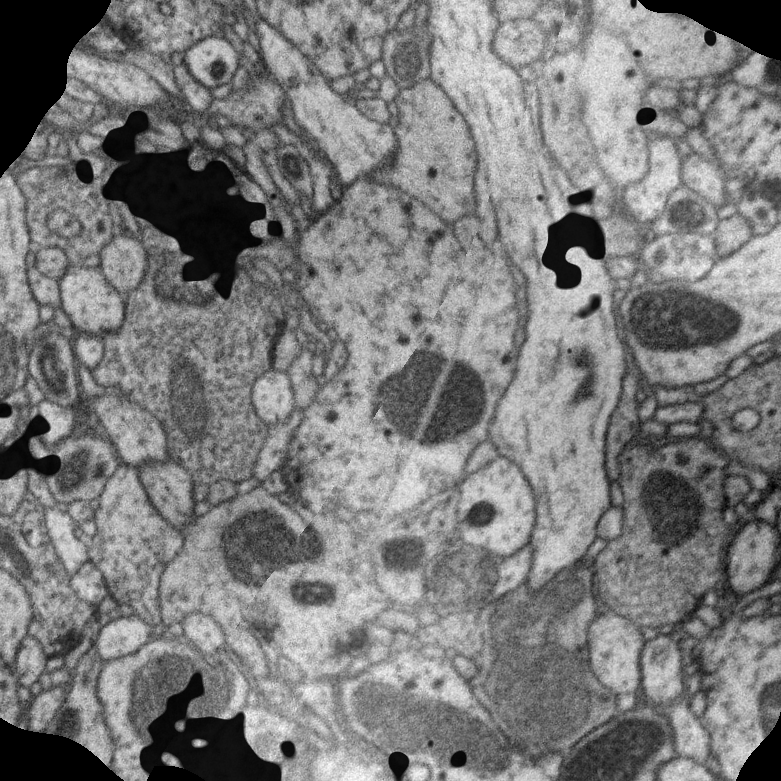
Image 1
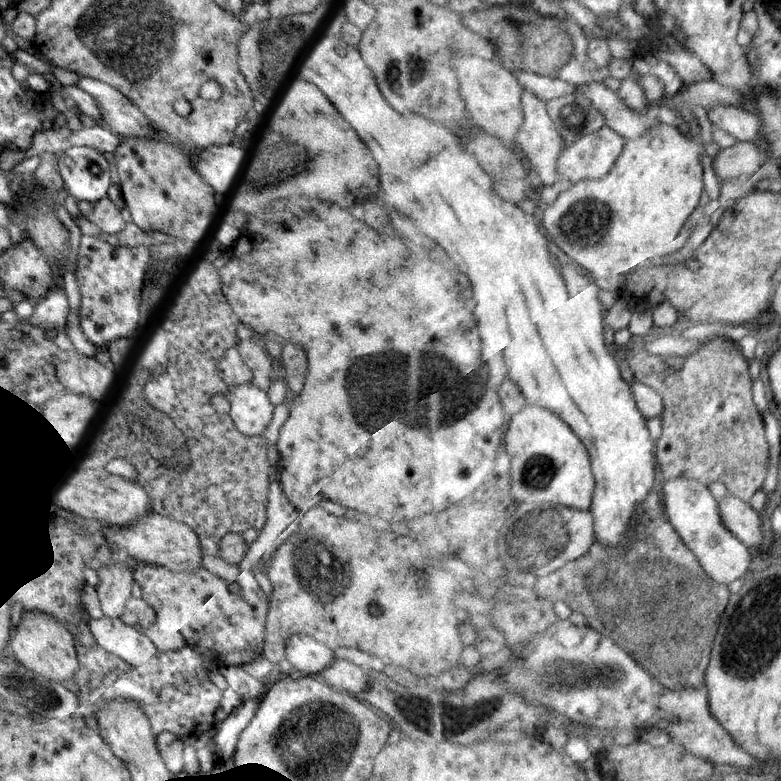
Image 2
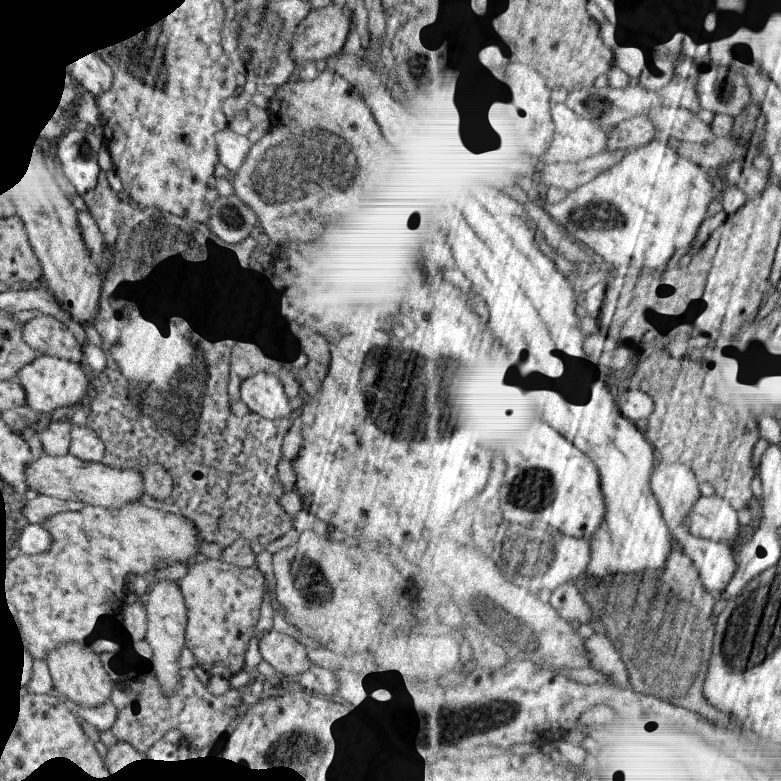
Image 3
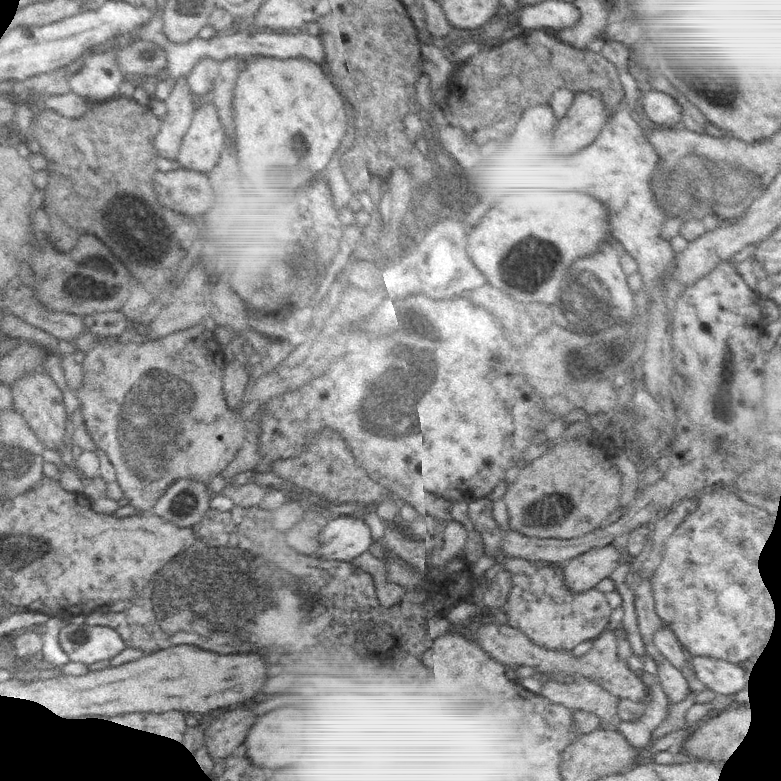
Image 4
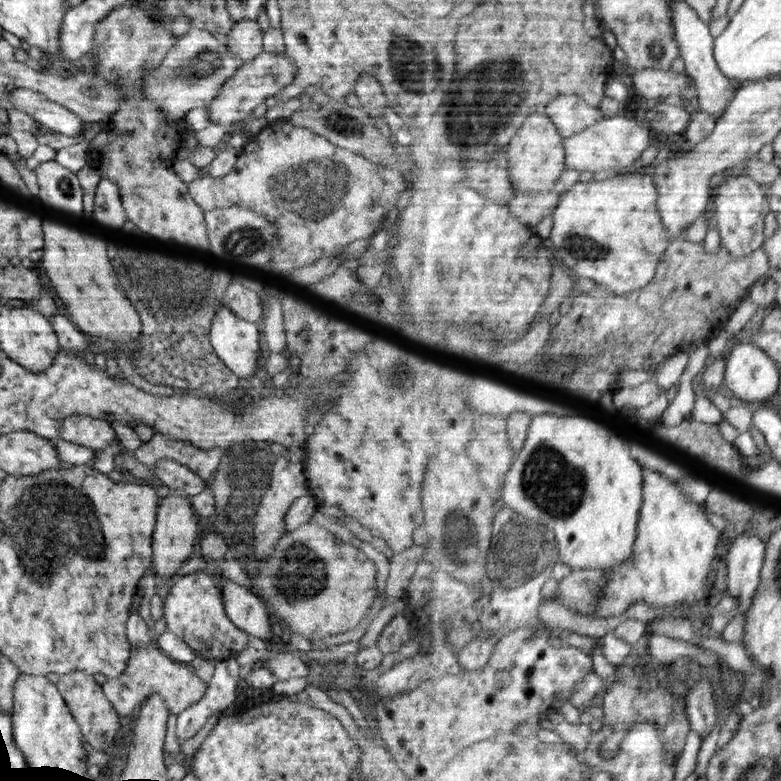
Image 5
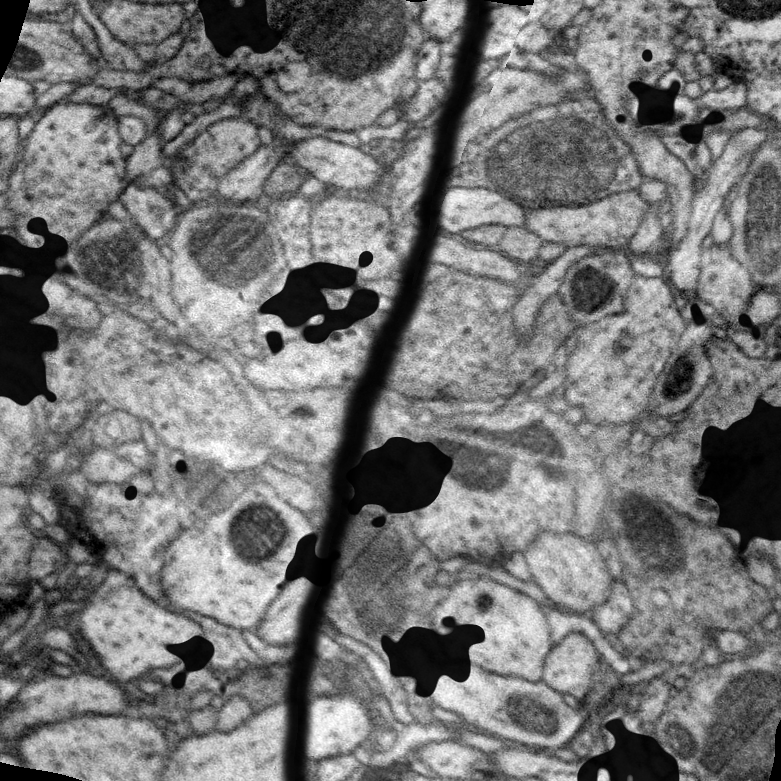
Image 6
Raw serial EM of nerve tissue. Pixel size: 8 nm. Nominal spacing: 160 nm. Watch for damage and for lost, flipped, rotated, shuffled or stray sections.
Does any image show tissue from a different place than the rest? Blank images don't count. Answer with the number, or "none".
none

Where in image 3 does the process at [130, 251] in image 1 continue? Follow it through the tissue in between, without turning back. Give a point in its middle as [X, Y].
[46, 336]

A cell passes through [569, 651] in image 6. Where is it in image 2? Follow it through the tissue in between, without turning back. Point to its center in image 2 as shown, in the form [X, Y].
[542, 145]

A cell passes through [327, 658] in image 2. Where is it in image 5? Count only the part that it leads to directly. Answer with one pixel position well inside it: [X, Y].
[248, 612]

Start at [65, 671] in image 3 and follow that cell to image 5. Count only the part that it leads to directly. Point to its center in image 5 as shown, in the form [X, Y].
[97, 722]

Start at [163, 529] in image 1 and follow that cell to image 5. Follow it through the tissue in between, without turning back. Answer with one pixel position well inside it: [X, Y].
[194, 610]

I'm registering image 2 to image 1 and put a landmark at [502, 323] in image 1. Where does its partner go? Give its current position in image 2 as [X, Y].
[447, 300]

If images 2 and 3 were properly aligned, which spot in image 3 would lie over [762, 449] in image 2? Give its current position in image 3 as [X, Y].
[752, 458]

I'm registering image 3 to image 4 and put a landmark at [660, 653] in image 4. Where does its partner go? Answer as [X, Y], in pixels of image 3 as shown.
[200, 728]

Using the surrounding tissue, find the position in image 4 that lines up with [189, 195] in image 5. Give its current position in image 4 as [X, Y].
[129, 529]

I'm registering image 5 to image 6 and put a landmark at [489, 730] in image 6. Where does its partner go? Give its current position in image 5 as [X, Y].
[703, 220]

